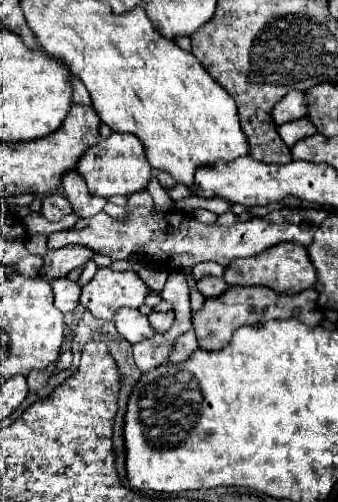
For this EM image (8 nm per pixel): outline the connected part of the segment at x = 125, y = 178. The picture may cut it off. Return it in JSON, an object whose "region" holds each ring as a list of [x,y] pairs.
{"region":[[[112,133],[110,137],[102,139],[80,157],[76,169],[80,169],[80,173],[84,175],[90,193],[100,197],[138,193],[146,189],[152,175],[152,167],[146,159],[144,147],[140,145],[138,137],[132,137],[132,133]]]}

